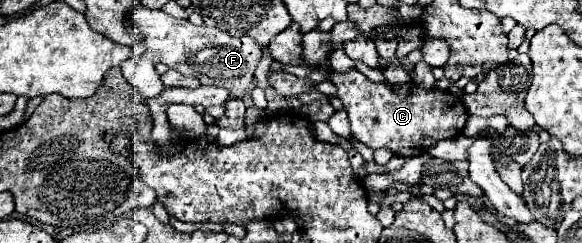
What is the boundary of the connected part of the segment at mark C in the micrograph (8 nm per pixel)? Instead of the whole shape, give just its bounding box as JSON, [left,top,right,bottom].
[327,68,467,156]

